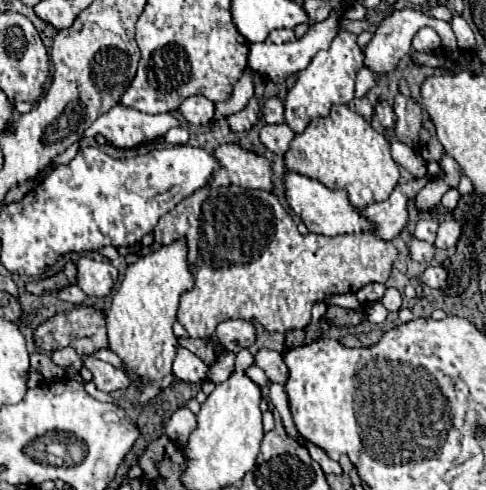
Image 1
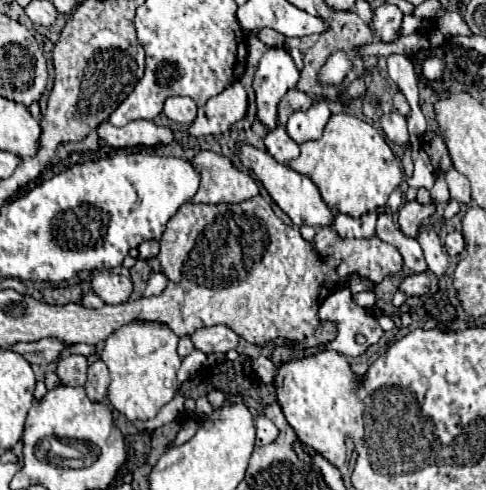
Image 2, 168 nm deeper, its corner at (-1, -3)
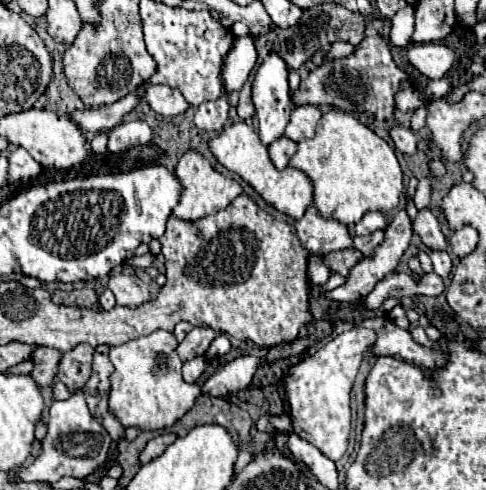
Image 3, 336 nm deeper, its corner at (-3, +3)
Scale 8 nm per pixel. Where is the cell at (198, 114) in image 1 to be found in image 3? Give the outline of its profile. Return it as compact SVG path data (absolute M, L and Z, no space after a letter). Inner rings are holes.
M167 85L147 87L145 103L149 103L155 113L165 115L165 117L177 117L189 109L189 103L183 97L183 93L179 93L177 89L171 89Z

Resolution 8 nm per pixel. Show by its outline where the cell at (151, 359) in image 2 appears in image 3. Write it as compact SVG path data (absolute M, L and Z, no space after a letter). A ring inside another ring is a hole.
M155 331L149 337L127 341L111 347L109 359L115 365L111 373L109 407L123 427L137 425L139 429L167 429L183 417L201 395L197 385L187 385L181 379L181 359L175 353L177 339L171 331Z

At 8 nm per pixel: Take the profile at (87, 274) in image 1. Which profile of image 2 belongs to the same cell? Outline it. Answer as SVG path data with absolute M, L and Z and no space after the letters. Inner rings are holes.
M93 273L91 287L107 305L125 303L133 293L131 279L127 275L115 275L115 273Z

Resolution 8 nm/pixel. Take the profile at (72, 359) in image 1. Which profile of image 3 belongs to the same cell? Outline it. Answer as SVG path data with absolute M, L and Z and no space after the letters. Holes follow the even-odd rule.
M77 345L75 349L67 351L57 369L57 379L67 385L69 391L81 389L89 375L91 375L91 359L93 359L95 349L91 345Z

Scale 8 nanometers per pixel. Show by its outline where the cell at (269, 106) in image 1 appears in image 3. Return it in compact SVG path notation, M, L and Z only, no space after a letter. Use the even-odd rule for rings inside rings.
M373 35L373 37L365 37L353 55L343 59L333 59L331 65L323 65L323 69L315 69L315 73L309 73L307 79L301 81L299 89L291 95L291 107L299 107L299 105L325 107L331 101L331 107L343 109L347 113L367 111L367 113L375 113L377 119L393 119L395 93L399 81L403 79L409 77L405 71L401 71L395 65L385 39Z

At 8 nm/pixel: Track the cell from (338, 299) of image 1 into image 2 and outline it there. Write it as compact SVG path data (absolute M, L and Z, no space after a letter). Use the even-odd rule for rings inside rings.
M337 289L333 295L325 299L319 307L319 319L333 321L337 325L337 337L325 345L325 349L339 351L347 357L359 357L367 351L367 347L375 345L383 337L383 329L379 327L373 315L367 315L363 307L359 307L351 299L349 289ZM363 333L367 337L365 345L355 343L355 335Z

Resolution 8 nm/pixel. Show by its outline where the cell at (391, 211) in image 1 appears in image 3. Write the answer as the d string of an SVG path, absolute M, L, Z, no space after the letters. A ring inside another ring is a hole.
M309 207L307 213L295 223L295 231L303 241L303 247L309 253L327 255L331 251L341 251L353 245L353 235L349 225L339 223L333 217L323 217L315 207Z

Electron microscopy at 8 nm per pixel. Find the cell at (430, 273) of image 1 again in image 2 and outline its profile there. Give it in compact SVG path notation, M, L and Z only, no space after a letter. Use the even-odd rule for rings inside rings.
M419 273L419 275L405 277L399 285L399 291L405 293L407 297L421 297L429 293L429 287L431 287L431 277L427 273Z

